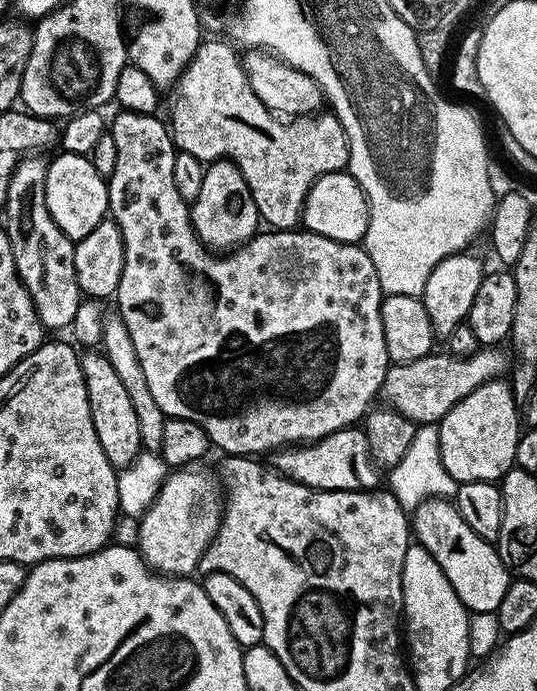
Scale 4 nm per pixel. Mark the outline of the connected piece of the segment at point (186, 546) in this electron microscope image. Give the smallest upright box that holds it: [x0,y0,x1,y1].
[135,466,226,578]

